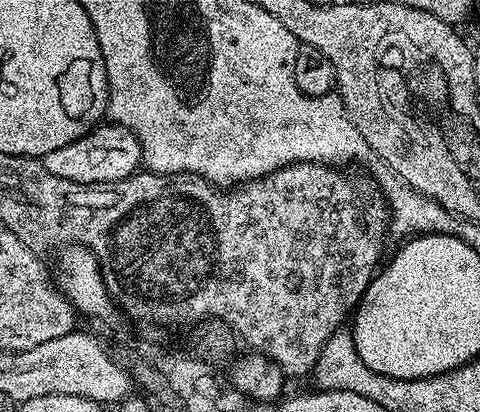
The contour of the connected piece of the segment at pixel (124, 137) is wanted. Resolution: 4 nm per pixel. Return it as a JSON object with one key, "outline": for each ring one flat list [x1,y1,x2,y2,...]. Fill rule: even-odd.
{"outline":[[103,122,85,133,81,138,53,150,53,154,41,157,45,170,78,184,104,184,117,182,140,171,143,155,137,138,127,128,114,122]]}

